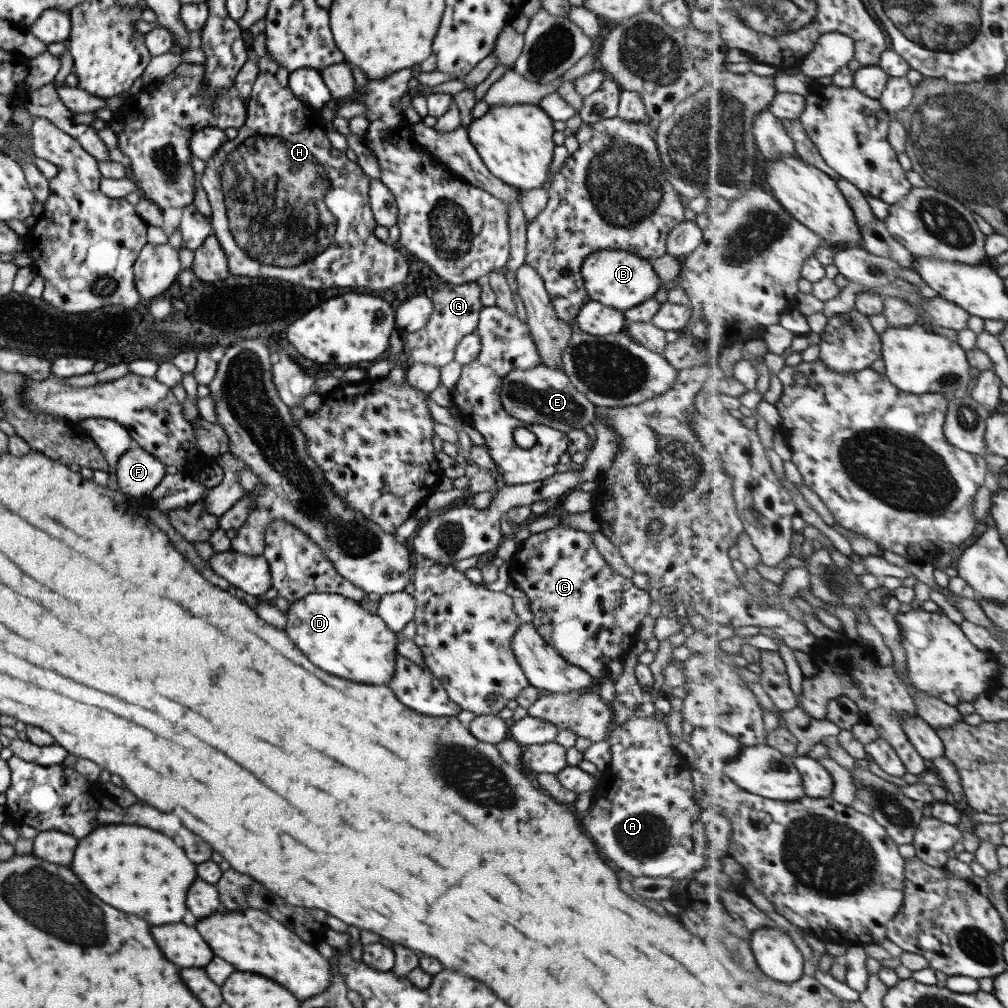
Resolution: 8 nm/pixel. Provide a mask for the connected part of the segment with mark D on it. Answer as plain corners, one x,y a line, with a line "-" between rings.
307,594
290,603
285,612
284,631
318,668
354,682
387,685
396,671
397,633
388,628
384,619
371,614
363,602
341,594

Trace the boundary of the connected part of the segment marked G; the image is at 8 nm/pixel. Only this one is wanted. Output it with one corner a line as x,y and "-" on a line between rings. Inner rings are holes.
479,282
468,285
450,285
448,283
444,288
434,292
431,298
434,312
432,312
430,320
426,322
424,329
404,333
406,351
410,352
409,363
422,362
441,369
442,366
454,361
456,348
462,338
471,334
478,326
479,316
484,308
482,300
480,300
480,293
482,293
482,286

